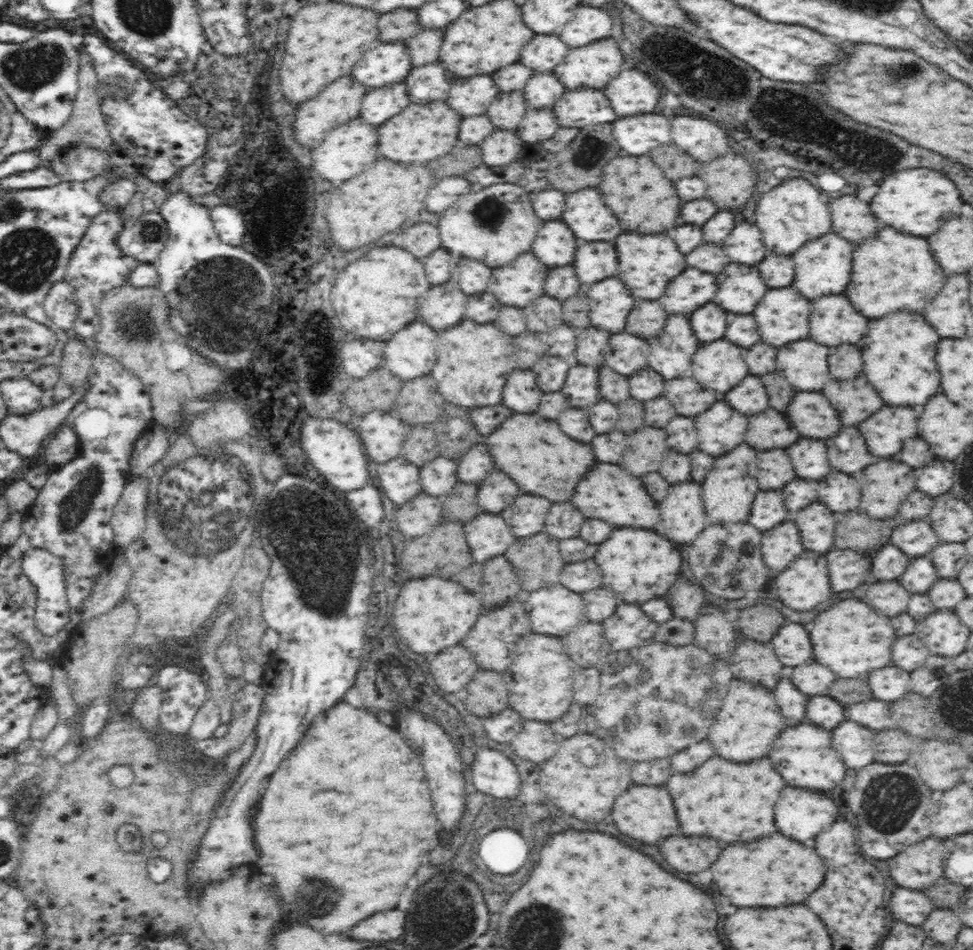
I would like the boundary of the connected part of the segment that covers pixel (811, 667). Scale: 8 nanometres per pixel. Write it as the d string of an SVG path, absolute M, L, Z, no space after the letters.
M804 664L792 670L792 682L808 696L828 696L828 688L834 682L834 672L822 664Z

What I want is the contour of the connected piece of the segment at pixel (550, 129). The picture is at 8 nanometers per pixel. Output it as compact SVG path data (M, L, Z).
M542 107L525 112L515 130L522 141L532 143L548 140L560 127L552 108Z

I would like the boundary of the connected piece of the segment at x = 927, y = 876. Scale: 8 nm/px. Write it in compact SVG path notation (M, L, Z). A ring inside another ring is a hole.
M928 838L918 846L908 846L902 854L888 862L888 872L896 884L912 890L922 890L942 876L942 866L936 860L944 858L944 844Z

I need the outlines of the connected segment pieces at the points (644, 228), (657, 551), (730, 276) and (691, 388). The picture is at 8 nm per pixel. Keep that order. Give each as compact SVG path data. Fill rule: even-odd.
M618 156L618 158L610 160L606 166L612 166L612 168L608 168L612 174L606 172L602 176L598 190L602 196L606 196L604 202L620 220L622 230L640 232L640 234L662 234L668 228L676 226L676 218L680 214L682 200L678 198L674 184L662 174L662 170L648 156L638 156L638 158L634 158L634 156L620 158ZM604 180L608 180L610 188L604 186ZM614 180L618 180L616 188L614 188Z
M614 530L598 548L596 562L604 572L604 586L610 586L624 602L644 602L668 592L680 572L680 552L650 530Z
M728 264L726 270L716 276L716 280L718 280L716 302L724 310L736 314L752 314L752 310L768 290L758 268L754 266Z
M676 378L666 382L664 394L682 416L696 416L714 402L714 392L704 390L694 378Z

